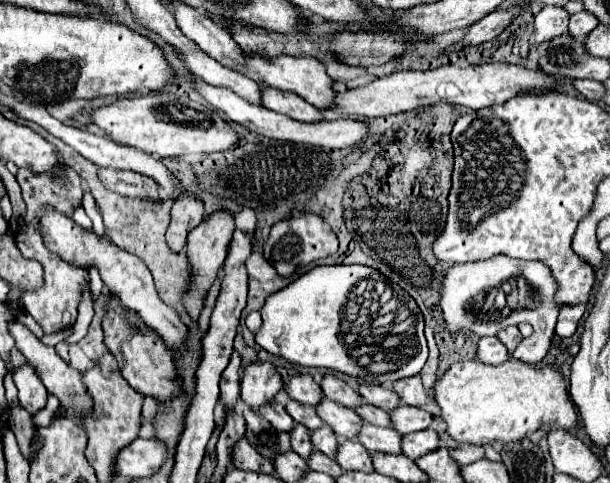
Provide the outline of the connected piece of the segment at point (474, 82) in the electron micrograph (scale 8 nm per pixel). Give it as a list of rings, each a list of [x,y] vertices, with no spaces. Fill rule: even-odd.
[[[489,63],[489,65],[469,65],[469,67],[443,65],[427,71],[395,71],[365,87],[349,89],[347,93],[337,93],[337,103],[333,109],[339,115],[359,115],[363,119],[411,111],[435,103],[453,103],[475,111],[505,103],[511,97],[523,95],[525,91],[541,91],[541,87],[557,87],[559,91],[559,81],[539,69],[527,69],[511,63]]]

